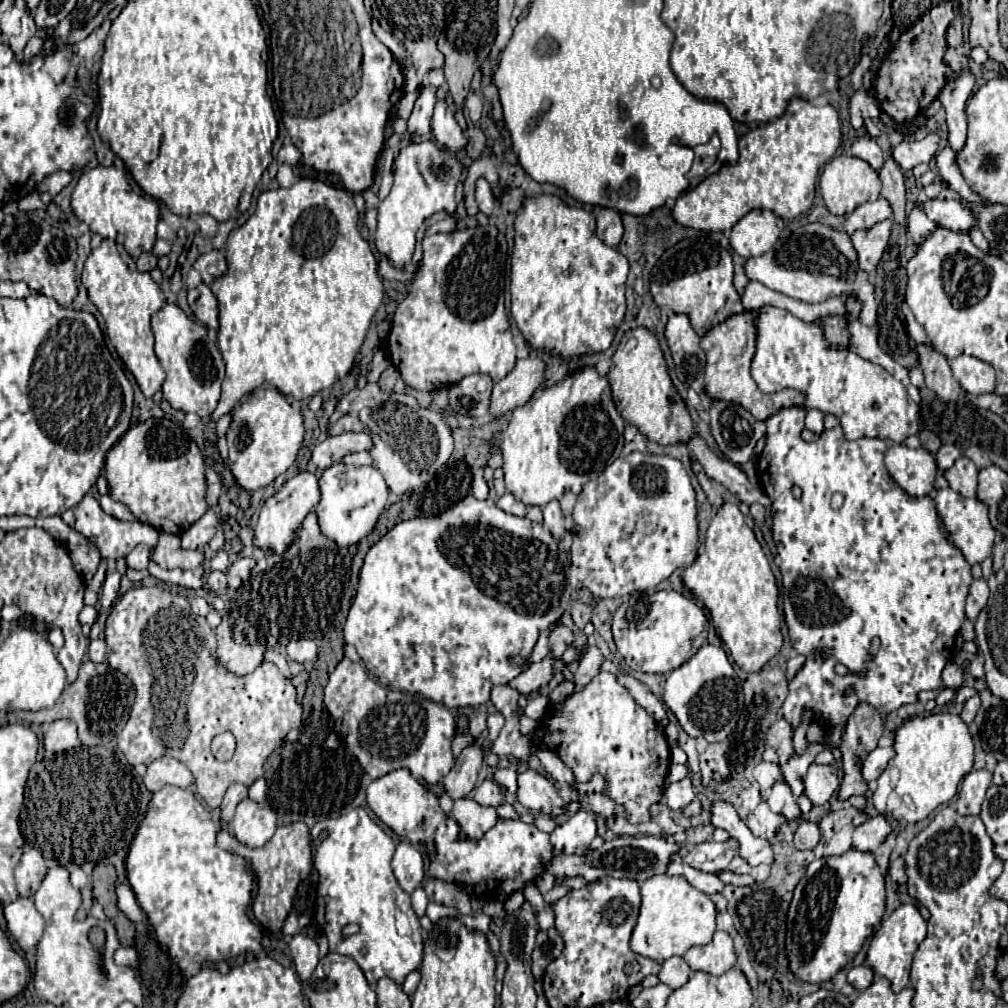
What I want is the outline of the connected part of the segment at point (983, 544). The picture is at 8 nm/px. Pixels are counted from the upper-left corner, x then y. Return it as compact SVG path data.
M951 489L937 491L935 503L945 529L951 533L951 543L963 551L963 557L967 559L967 563L973 565L973 563L985 561L991 555L991 547L995 541L995 529L989 523L987 505L979 499L963 499L959 493L953 493Z

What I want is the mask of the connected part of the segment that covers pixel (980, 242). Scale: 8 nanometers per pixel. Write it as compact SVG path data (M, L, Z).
M973 227L973 229L969 229L969 231L967 231L967 235L971 237L971 241L973 241L973 243L975 243L975 245L977 245L977 247L979 247L981 251L991 251L991 253L995 253L995 255L999 255L997 251L993 251L993 249L989 249L989 245L985 245L985 237L983 237L983 233L981 233L979 229L975 229L975 227Z

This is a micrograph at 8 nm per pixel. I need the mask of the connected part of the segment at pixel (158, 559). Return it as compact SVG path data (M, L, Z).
M159 533L157 549L153 549L153 561L163 569L197 569L203 563L203 551L187 551L181 547L179 535Z

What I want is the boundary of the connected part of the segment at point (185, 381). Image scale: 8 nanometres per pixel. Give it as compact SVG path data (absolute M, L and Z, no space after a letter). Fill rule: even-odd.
M167 303L161 311L151 317L151 327L155 333L155 353L167 373L163 383L163 397L171 403L173 409L185 413L197 413L201 419L209 417L217 407L221 381L225 377L225 363L215 345L209 339L205 325L191 321L181 307Z

